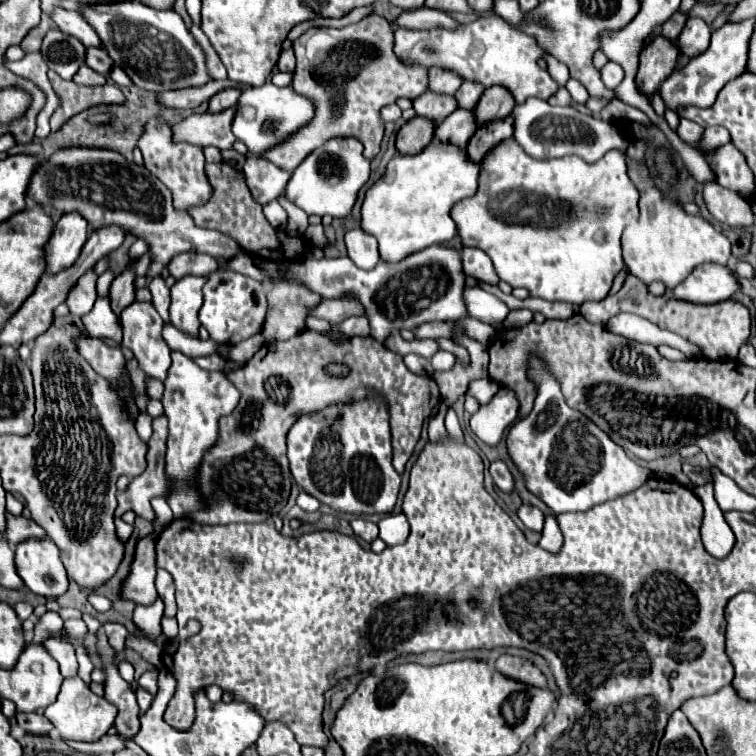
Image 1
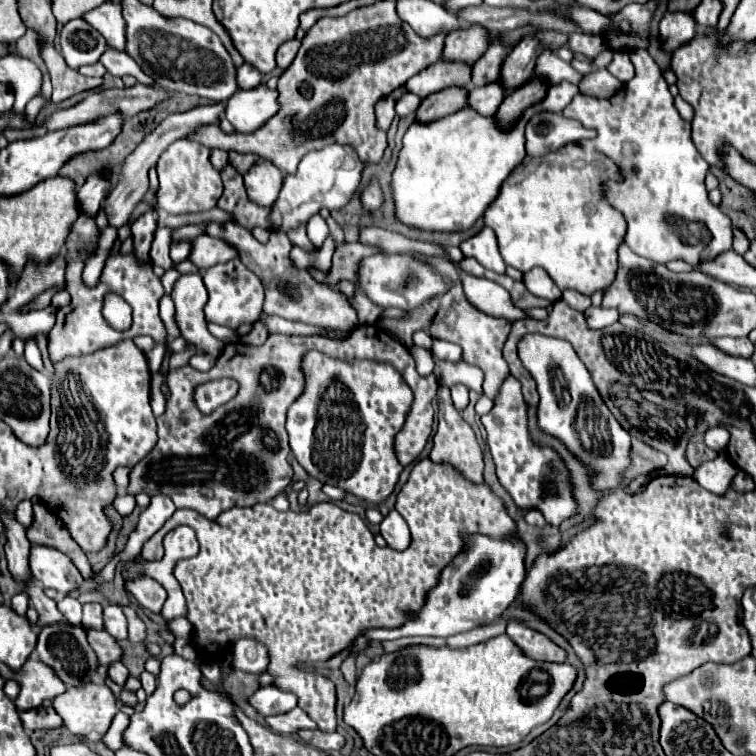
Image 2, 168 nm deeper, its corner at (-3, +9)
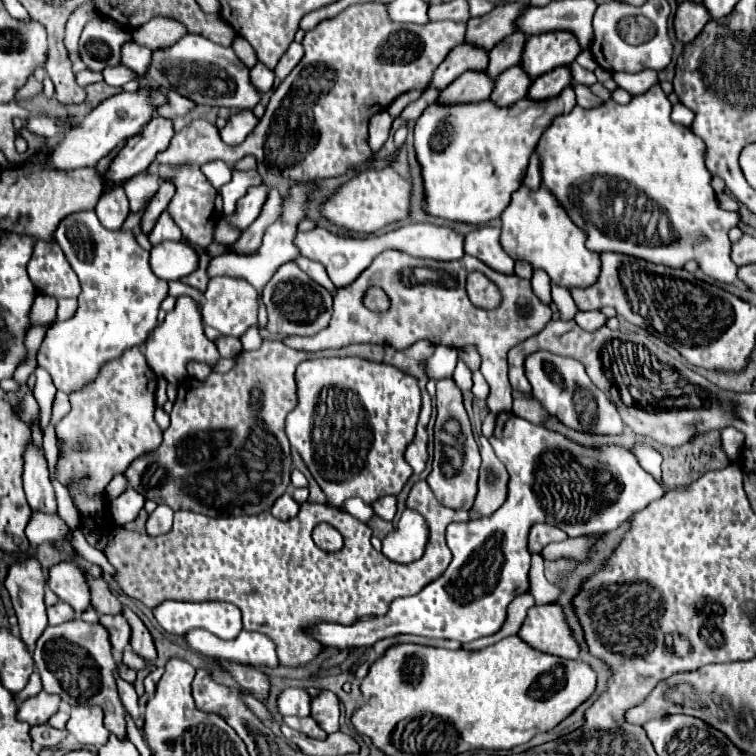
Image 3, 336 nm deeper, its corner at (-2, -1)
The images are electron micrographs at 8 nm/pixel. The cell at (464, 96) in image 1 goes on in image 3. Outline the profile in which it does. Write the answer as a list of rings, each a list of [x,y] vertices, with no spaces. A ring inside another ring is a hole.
[[[512,33],[506,39],[502,39],[492,51],[490,51],[490,63],[486,67],[486,73],[494,77],[498,77],[502,71],[514,67],[514,63],[520,63],[520,55],[522,55],[522,47],[524,47],[526,35],[522,33]]]

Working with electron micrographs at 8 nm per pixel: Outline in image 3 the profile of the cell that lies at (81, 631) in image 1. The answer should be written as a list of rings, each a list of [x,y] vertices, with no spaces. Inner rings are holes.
[[[58,601],[54,607],[48,607],[48,623],[50,625],[60,625],[66,623],[66,619],[74,619],[76,613],[68,603]]]

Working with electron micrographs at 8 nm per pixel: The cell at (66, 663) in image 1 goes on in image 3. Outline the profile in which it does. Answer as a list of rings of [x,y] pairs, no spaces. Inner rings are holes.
[[[78,617],[56,627],[46,627],[34,649],[34,663],[42,677],[42,685],[48,693],[60,695],[62,701],[70,705],[100,705],[104,709],[106,729],[110,729],[110,733],[114,733],[120,739],[126,735],[126,709],[118,699],[114,679],[116,661],[112,657],[108,631],[102,625],[90,625]]]

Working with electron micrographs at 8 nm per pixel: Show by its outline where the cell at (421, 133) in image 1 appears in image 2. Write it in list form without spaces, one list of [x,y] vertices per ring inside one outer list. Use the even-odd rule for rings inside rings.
[[[451,87],[431,93],[431,97],[425,97],[421,101],[421,107],[417,109],[417,121],[435,121],[463,109],[467,105],[467,95],[469,89],[463,87]]]

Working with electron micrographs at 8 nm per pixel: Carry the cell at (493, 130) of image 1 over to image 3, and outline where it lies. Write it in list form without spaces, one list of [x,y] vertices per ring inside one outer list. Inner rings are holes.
[[[558,67],[550,73],[544,73],[542,77],[534,79],[528,91],[528,99],[550,99],[552,95],[558,95],[564,87],[570,85],[570,71],[568,67]]]

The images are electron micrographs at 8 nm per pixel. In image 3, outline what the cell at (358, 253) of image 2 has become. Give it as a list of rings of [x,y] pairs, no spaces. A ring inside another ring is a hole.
[[[382,251],[382,255],[378,255],[370,263],[370,267],[366,267],[366,271],[358,275],[358,279],[350,285],[350,305],[346,305],[346,311],[356,313],[356,323],[330,323],[330,327],[320,331],[318,335],[290,337],[284,343],[300,351],[346,347],[350,343],[380,343],[398,347],[402,351],[420,339],[454,349],[476,347],[482,357],[482,375],[490,385],[486,405],[494,415],[512,409],[512,389],[506,363],[508,351],[530,335],[542,331],[552,317],[552,309],[538,301],[538,297],[532,293],[530,281],[526,279],[496,273],[470,255],[464,255],[458,261],[444,263],[434,259],[410,257],[402,251]],[[472,271],[482,271],[500,289],[502,301],[496,309],[480,309],[470,303],[466,293],[466,277]],[[372,287],[380,287],[390,299],[390,307],[382,313],[374,313],[364,305],[366,291]]]

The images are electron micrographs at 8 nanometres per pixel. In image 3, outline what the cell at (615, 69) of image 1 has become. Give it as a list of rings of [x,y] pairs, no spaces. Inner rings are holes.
[[[644,69],[640,73],[614,73],[612,79],[618,83],[618,87],[626,89],[630,95],[640,95],[644,91],[648,91],[658,79],[656,79],[656,71],[652,69]]]

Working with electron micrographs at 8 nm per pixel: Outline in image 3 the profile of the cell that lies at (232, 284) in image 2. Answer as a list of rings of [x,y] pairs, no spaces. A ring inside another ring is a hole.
[[[214,277],[210,279],[200,303],[200,313],[204,323],[218,329],[224,337],[242,337],[250,327],[258,323],[258,291],[254,291],[254,287],[250,287],[250,283],[246,283],[244,279]]]

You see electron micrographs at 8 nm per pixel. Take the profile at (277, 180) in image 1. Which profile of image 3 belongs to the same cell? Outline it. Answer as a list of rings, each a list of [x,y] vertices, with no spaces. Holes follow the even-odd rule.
[[[262,183],[258,187],[250,187],[250,191],[244,195],[244,199],[238,201],[238,209],[232,217],[226,217],[232,225],[236,225],[240,231],[244,231],[254,219],[258,219],[264,203],[266,203],[266,191],[268,187]]]

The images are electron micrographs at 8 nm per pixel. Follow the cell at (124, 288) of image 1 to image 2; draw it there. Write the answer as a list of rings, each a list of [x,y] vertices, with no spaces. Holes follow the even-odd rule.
[[[149,209],[145,215],[141,215],[139,219],[135,219],[131,223],[133,241],[135,241],[135,253],[139,253],[139,257],[149,259],[147,249],[151,247],[151,237],[153,237],[155,229],[157,229],[157,209]]]

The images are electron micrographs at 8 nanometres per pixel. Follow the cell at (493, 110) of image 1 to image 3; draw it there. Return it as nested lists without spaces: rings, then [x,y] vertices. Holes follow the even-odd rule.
[[[542,33],[526,39],[520,63],[522,67],[526,67],[526,75],[536,79],[538,75],[552,71],[554,67],[570,65],[580,51],[582,49],[572,33]]]

